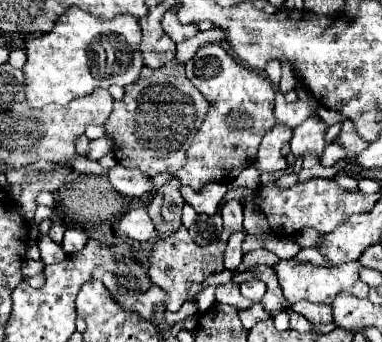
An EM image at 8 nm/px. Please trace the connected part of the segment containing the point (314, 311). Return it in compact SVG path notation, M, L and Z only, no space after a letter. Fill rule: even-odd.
M298 301L296 305L292 305L292 311L304 315L310 323L330 323L332 321L330 305L316 305L310 301Z

